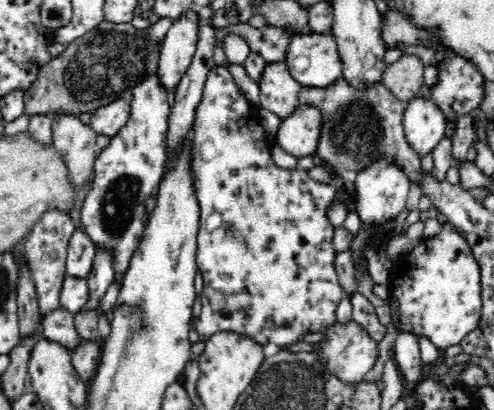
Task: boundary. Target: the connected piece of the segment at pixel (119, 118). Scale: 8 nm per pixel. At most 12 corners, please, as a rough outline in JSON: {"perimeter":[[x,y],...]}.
{"perimeter":[[116,100],[94,110],[89,126],[112,137],[124,127],[129,104]]}

